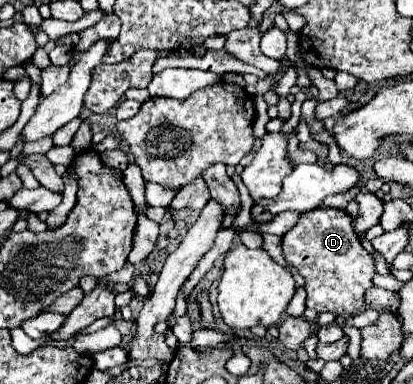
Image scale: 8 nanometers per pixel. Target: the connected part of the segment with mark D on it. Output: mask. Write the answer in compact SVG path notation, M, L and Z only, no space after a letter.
M313 209L299 217L297 225L283 235L283 257L287 263L295 265L299 273L305 279L307 289L307 307L315 309L317 313L333 313L337 323L347 321L349 317L355 317L365 307L365 291L373 287L373 275L375 271L375 259L371 253L361 245L353 217L349 217L345 211L339 209Z

